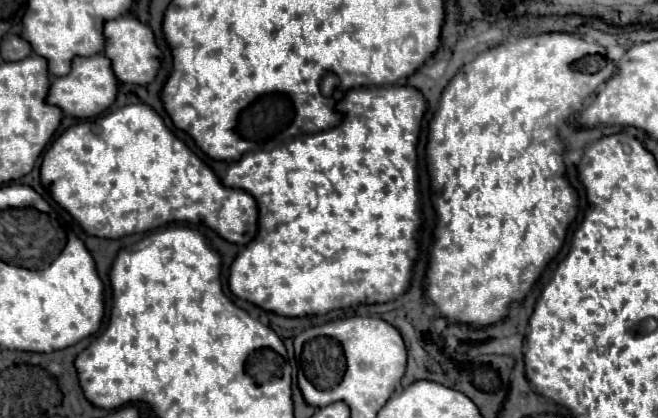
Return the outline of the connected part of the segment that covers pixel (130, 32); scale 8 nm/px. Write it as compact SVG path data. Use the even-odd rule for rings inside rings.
M131 16L107 20L105 28L105 50L103 54L111 60L115 78L123 84L149 84L159 70L159 48L149 26Z

